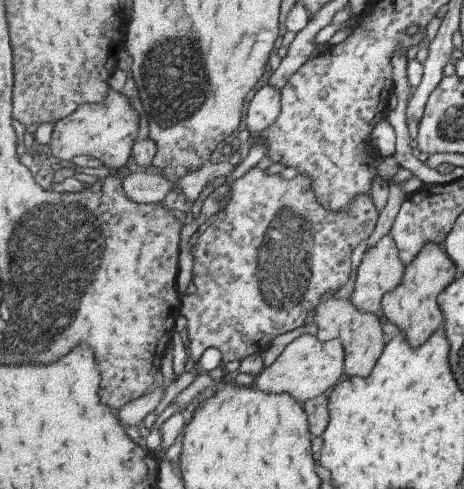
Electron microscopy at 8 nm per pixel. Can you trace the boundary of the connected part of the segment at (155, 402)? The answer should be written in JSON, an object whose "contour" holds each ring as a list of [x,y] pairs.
{"contour":[[[163,386],[156,388],[150,394],[144,395],[138,400],[132,400],[130,404],[126,404],[120,411],[119,418],[132,432],[135,432],[144,420],[160,406],[160,402],[164,400],[166,389]]]}

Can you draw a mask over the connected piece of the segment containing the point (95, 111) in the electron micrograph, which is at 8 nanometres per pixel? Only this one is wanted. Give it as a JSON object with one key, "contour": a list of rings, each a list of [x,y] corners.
{"contour":[[[113,88],[109,90],[106,102],[82,104],[74,114],[60,120],[53,132],[51,150],[63,161],[73,161],[78,156],[96,156],[106,167],[118,170],[124,168],[135,156],[135,144],[140,134],[140,116],[129,98]]]}

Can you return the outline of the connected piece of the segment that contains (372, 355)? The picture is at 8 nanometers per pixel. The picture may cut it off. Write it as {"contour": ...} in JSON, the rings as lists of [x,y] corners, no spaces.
{"contour":[[[334,296],[324,300],[323,304],[320,304],[316,316],[314,316],[314,323],[317,326],[316,336],[321,341],[326,342],[336,338],[344,341],[344,348],[347,349],[344,368],[347,370],[348,377],[368,378],[368,374],[376,366],[376,362],[385,347],[382,322],[383,320],[376,317],[374,313],[360,312],[349,299],[334,298]]]}

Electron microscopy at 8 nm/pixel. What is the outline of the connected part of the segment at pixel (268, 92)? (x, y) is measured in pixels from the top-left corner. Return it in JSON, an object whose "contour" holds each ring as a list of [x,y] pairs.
{"contour":[[[268,83],[249,104],[246,128],[253,134],[274,128],[283,111],[283,92]]]}

